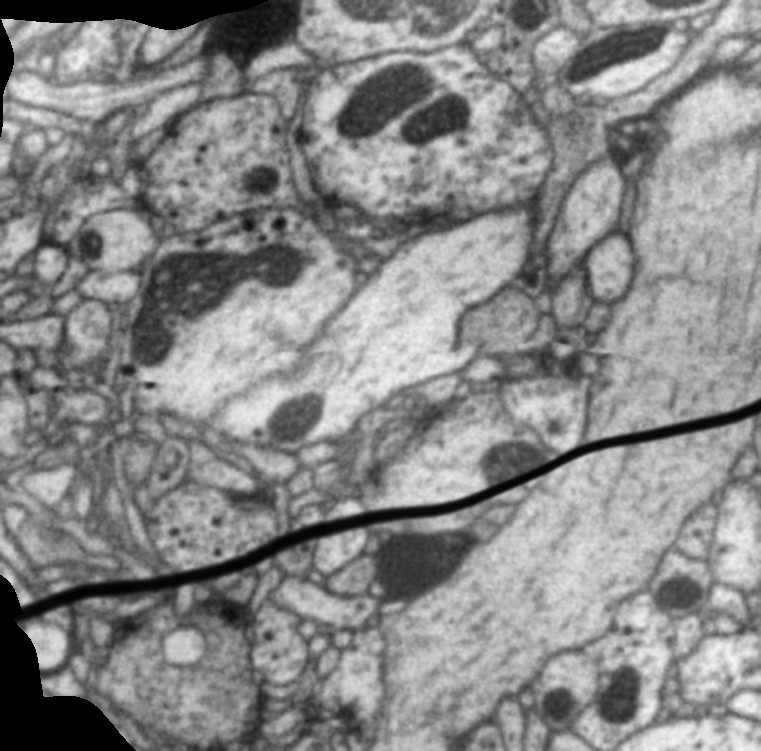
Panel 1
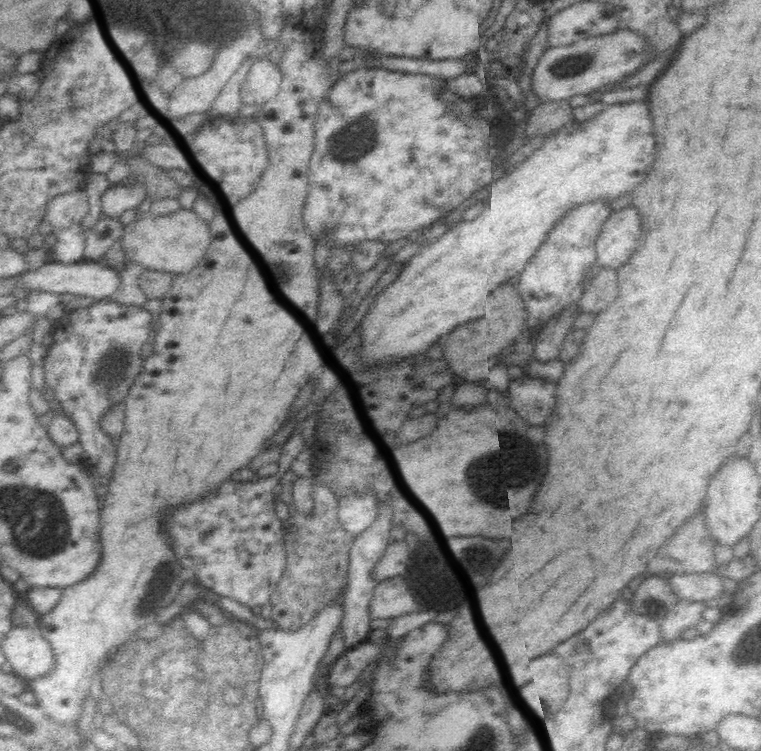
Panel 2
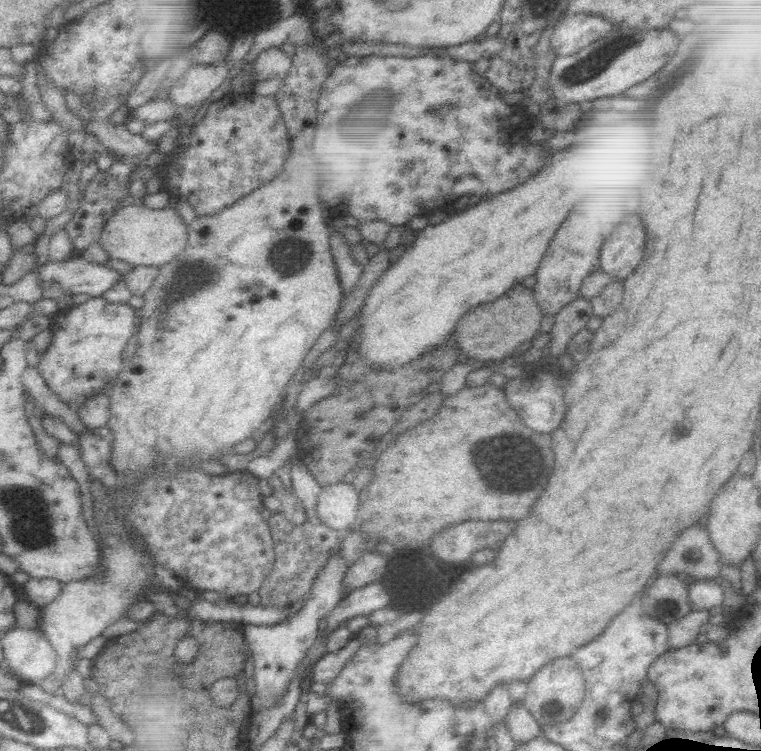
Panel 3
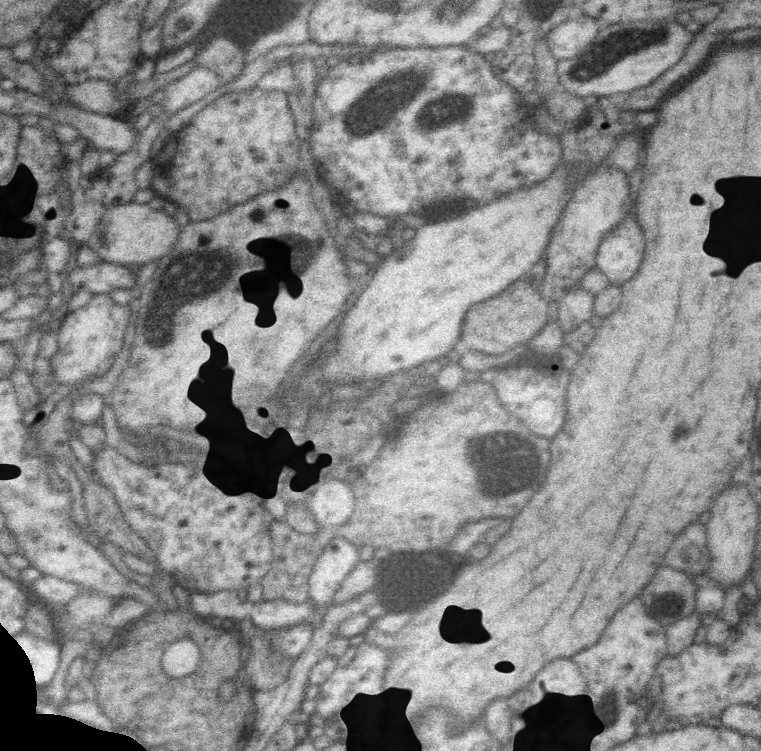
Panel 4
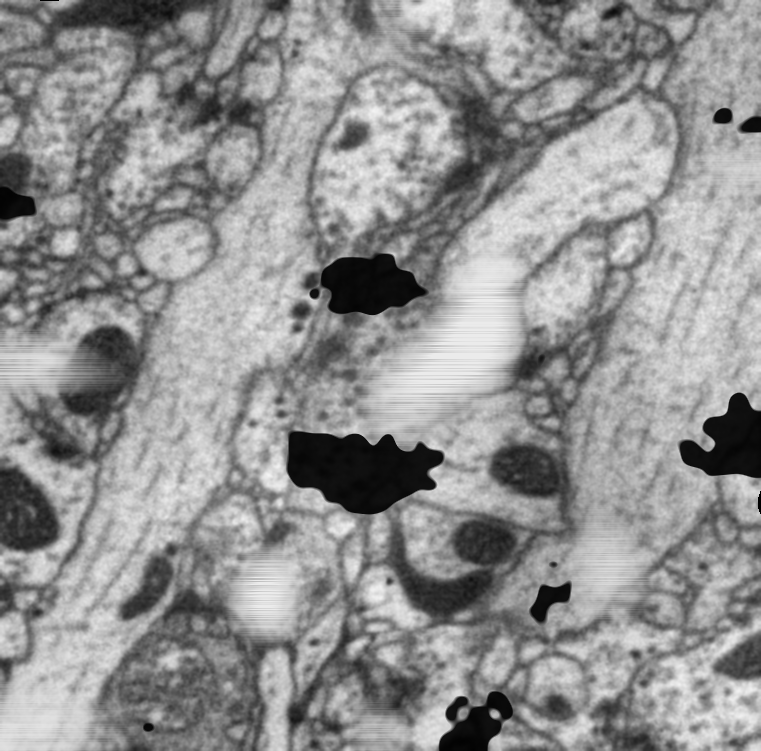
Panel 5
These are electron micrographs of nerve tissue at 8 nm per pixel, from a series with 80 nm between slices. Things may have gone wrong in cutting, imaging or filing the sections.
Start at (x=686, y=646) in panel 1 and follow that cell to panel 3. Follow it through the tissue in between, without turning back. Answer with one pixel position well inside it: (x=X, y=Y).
(x=683, y=632)

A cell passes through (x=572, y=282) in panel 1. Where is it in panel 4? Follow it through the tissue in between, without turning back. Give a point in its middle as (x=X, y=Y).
(x=578, y=306)

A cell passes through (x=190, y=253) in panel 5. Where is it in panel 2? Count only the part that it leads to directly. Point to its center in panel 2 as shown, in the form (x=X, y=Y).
(x=175, y=243)

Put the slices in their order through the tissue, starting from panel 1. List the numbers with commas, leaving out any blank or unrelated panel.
1, 4, 3, 2, 5

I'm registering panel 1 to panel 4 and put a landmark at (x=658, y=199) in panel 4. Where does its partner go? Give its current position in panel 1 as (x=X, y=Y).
(x=648, y=209)

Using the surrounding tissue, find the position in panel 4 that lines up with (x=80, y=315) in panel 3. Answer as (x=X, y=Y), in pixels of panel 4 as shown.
(x=80, y=315)

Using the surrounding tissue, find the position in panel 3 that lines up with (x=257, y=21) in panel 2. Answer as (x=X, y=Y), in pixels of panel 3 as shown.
(x=264, y=6)

